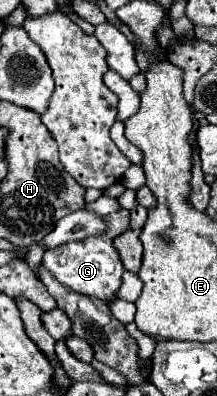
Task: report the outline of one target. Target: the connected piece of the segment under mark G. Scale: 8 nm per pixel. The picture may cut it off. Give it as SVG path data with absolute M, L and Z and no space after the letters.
M123 210L123 212L113 214L113 216L105 216L105 220L109 220L109 236L97 236L97 240L67 242L67 244L61 244L57 248L51 248L43 256L43 264L67 288L81 292L85 296L111 300L111 298L115 298L115 292L121 286L121 274L123 274L123 264L119 260L117 250L113 248L113 238L127 230L129 210Z

